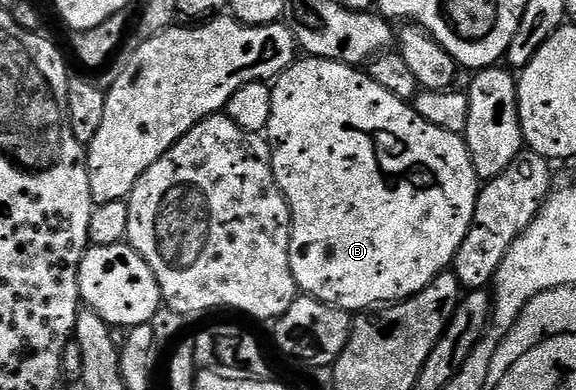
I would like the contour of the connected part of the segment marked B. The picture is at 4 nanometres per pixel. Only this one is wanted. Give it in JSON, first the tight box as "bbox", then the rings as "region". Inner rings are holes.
{"bbox":[264,56,480,314],"region":[[[315,56],[295,59],[290,68],[273,81],[270,93],[272,114],[264,135],[270,146],[272,174],[290,207],[290,265],[299,293],[330,304],[333,308],[340,308],[347,314],[358,314],[375,306],[389,306],[407,300],[453,265],[456,250],[460,250],[460,242],[464,242],[470,229],[480,187],[465,139],[459,133],[432,126],[432,122],[420,118],[418,111],[407,101],[396,98],[396,94],[388,94],[384,86],[372,82],[372,78],[361,67],[335,60],[321,60]]]}

